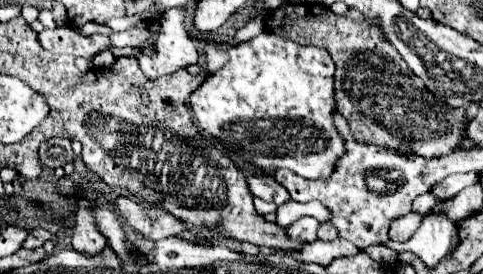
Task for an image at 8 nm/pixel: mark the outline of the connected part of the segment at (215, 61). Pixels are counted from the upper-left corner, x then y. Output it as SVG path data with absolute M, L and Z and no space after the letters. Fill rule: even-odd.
M203 42L203 48L207 52L207 70L209 72L215 72L229 62L227 46L221 46L221 44L215 44L215 42Z

